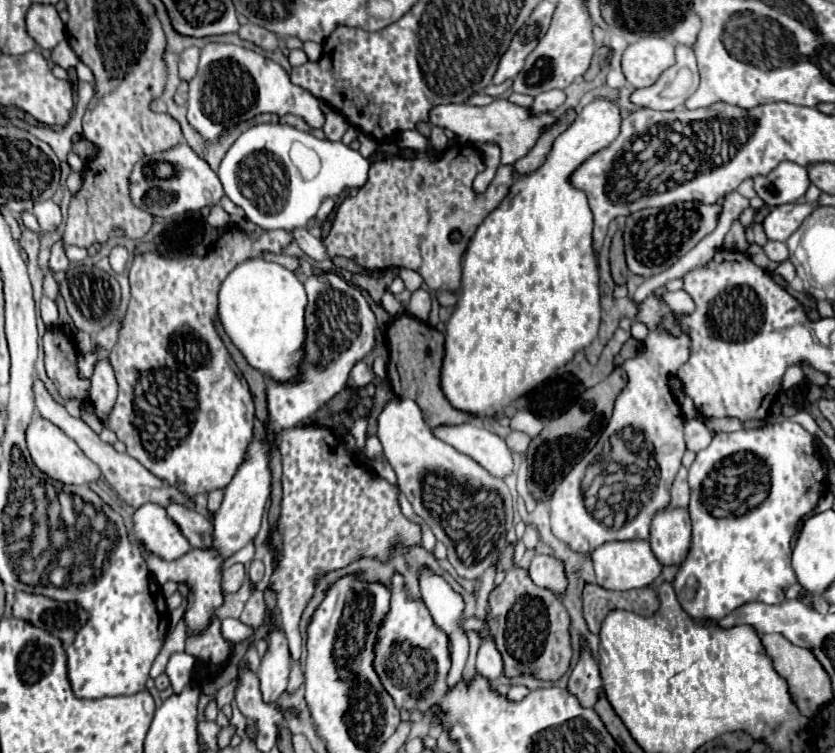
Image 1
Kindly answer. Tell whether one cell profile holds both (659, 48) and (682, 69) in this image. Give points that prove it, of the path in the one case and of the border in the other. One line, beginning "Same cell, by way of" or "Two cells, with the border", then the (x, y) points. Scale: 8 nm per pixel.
Two cells, with the border (633, 89), (651, 87), (666, 69), (674, 65), (676, 62), (675, 46)

